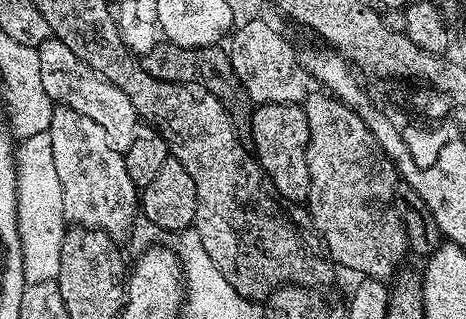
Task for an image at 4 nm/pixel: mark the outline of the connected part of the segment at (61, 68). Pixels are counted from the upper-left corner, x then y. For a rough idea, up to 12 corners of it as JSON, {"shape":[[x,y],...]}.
{"shape":[[65,43],[38,48],[52,102],[89,115],[119,153],[141,118]]}

